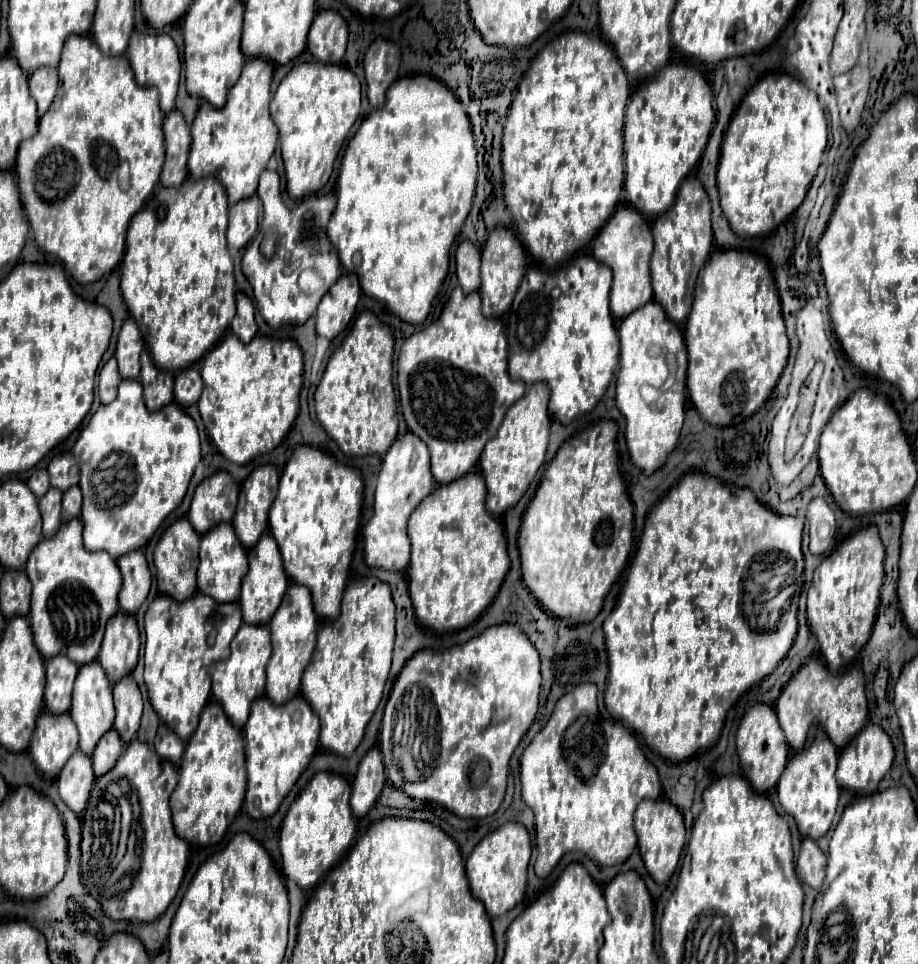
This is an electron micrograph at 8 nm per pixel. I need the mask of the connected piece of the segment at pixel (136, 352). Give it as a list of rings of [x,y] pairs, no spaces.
[[[127,319],[123,323],[123,329],[117,339],[117,349],[115,349],[115,359],[119,363],[121,379],[139,377],[141,351],[143,351],[143,337],[139,333],[139,327],[137,327],[137,323],[133,323],[133,319]]]

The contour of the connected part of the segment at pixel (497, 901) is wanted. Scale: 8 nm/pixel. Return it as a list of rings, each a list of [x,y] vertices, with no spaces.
[[[507,823],[487,835],[467,859],[467,879],[471,895],[479,899],[491,917],[501,917],[523,901],[527,889],[527,867],[531,859],[531,839],[521,823]]]

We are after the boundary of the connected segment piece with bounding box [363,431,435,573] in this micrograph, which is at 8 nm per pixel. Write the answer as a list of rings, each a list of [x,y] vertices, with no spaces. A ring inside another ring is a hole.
[[[411,431],[397,439],[385,453],[375,489],[373,515],[363,527],[363,557],[369,567],[405,573],[409,567],[409,535],[407,521],[413,509],[433,491],[435,479],[429,469],[429,449]]]

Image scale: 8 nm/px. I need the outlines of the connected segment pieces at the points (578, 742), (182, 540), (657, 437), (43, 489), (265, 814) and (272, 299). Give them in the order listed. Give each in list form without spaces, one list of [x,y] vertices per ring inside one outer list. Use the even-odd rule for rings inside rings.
[[[585,683],[557,701],[547,725],[537,733],[521,757],[521,795],[535,813],[537,861],[535,873],[545,879],[569,851],[581,851],[597,865],[625,863],[637,845],[633,831],[633,813],[643,799],[661,797],[661,781],[657,769],[645,759],[637,739],[621,725],[605,721],[597,715],[597,687]]]
[[[183,517],[175,521],[159,539],[155,547],[155,569],[157,569],[157,587],[159,593],[175,601],[185,601],[195,595],[195,573],[197,573],[197,555],[199,555],[199,533]]]
[[[649,301],[621,321],[619,327],[619,345],[621,345],[621,363],[617,371],[617,407],[627,421],[625,439],[629,449],[629,459],[645,475],[655,473],[667,461],[667,457],[677,447],[683,419],[685,419],[685,373],[687,373],[687,347],[683,331],[677,323],[669,321],[663,307],[657,301]],[[651,345],[663,345],[667,353],[677,355],[679,369],[675,375],[675,385],[665,391],[663,383],[669,375],[667,363],[663,357],[649,357],[647,349]]]
[[[45,469],[33,471],[33,475],[31,475],[31,479],[27,481],[27,485],[29,485],[29,489],[33,491],[33,495],[35,495],[37,499],[41,499],[41,497],[49,491],[49,475],[47,475],[47,471],[45,471]]]
[[[299,695],[285,705],[273,705],[269,699],[257,699],[245,725],[247,793],[245,813],[253,819],[269,819],[287,797],[299,775],[307,769],[319,745],[319,719],[309,703]]]
[[[265,169],[263,173],[261,173],[261,179],[259,179],[259,189],[257,189],[257,195],[261,195],[259,199],[263,201],[263,223],[261,223],[261,231],[257,231],[257,235],[253,237],[253,241],[249,243],[249,247],[245,249],[245,255],[243,255],[243,261],[241,261],[241,267],[243,267],[243,273],[245,273],[245,277],[247,277],[247,281],[251,283],[251,287],[253,287],[253,295],[255,295],[255,305],[257,305],[257,309],[259,309],[259,313],[263,315],[263,319],[265,319],[265,323],[269,325],[269,327],[273,327],[273,329],[279,329],[279,327],[283,327],[283,325],[303,325],[315,311],[317,311],[317,305],[319,305],[319,301],[321,301],[321,297],[329,291],[329,287],[339,279],[339,275],[341,275],[341,265],[339,265],[339,261],[337,261],[337,253],[333,251],[333,247],[331,247],[331,243],[329,243],[329,239],[327,239],[327,235],[325,235],[325,227],[327,227],[327,223],[329,223],[329,217],[331,217],[331,213],[333,213],[333,209],[335,209],[335,195],[323,195],[323,197],[305,197],[301,203],[297,203],[295,207],[291,207],[289,209],[289,205],[285,203],[285,199],[283,199],[283,195],[281,195],[281,191],[279,191],[279,175],[277,175],[277,171],[269,171],[269,169]],[[265,241],[273,241],[273,245],[275,245],[275,251],[273,251],[273,257],[265,257],[263,253],[261,253],[261,249],[263,249],[263,243]],[[279,251],[289,251],[287,253],[287,259],[277,259],[277,253]],[[273,265],[275,265],[275,271],[279,269],[281,271],[281,275],[283,275],[283,279],[275,285],[275,289],[273,289]]]

